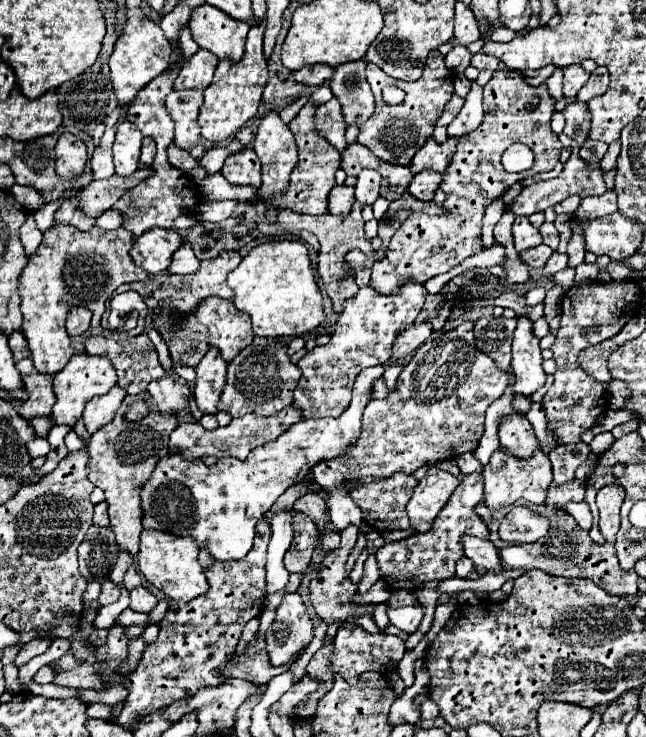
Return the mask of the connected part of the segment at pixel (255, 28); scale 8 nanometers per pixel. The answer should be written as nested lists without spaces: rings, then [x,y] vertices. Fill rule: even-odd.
[[[266,21],[252,25],[252,29],[246,37],[246,53],[244,53],[242,61],[238,61],[238,63],[220,61],[218,63],[212,85],[208,85],[204,89],[204,103],[200,107],[200,117],[198,117],[204,139],[208,139],[212,143],[222,143],[222,141],[234,137],[246,125],[246,121],[256,115],[264,85],[268,81],[266,57],[262,53],[264,29],[266,29]]]

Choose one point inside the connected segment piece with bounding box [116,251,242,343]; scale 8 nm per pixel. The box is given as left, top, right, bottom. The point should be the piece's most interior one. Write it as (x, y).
(175, 295)

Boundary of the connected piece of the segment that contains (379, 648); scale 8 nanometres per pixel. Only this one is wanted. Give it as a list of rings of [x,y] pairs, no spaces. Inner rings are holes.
[[[342,623],[336,637],[334,637],[334,655],[332,655],[332,669],[340,673],[346,681],[354,683],[364,671],[378,671],[378,673],[392,673],[402,659],[406,647],[404,641],[396,635],[386,633],[368,633],[366,629],[358,627],[356,623]]]

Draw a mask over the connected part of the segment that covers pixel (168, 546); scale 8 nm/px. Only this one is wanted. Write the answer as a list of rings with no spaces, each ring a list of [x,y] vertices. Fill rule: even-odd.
[[[144,531],[140,535],[138,569],[144,579],[160,589],[168,599],[192,601],[208,591],[208,581],[204,577],[204,569],[198,563],[198,553],[200,549],[192,537],[176,537],[166,531]]]

